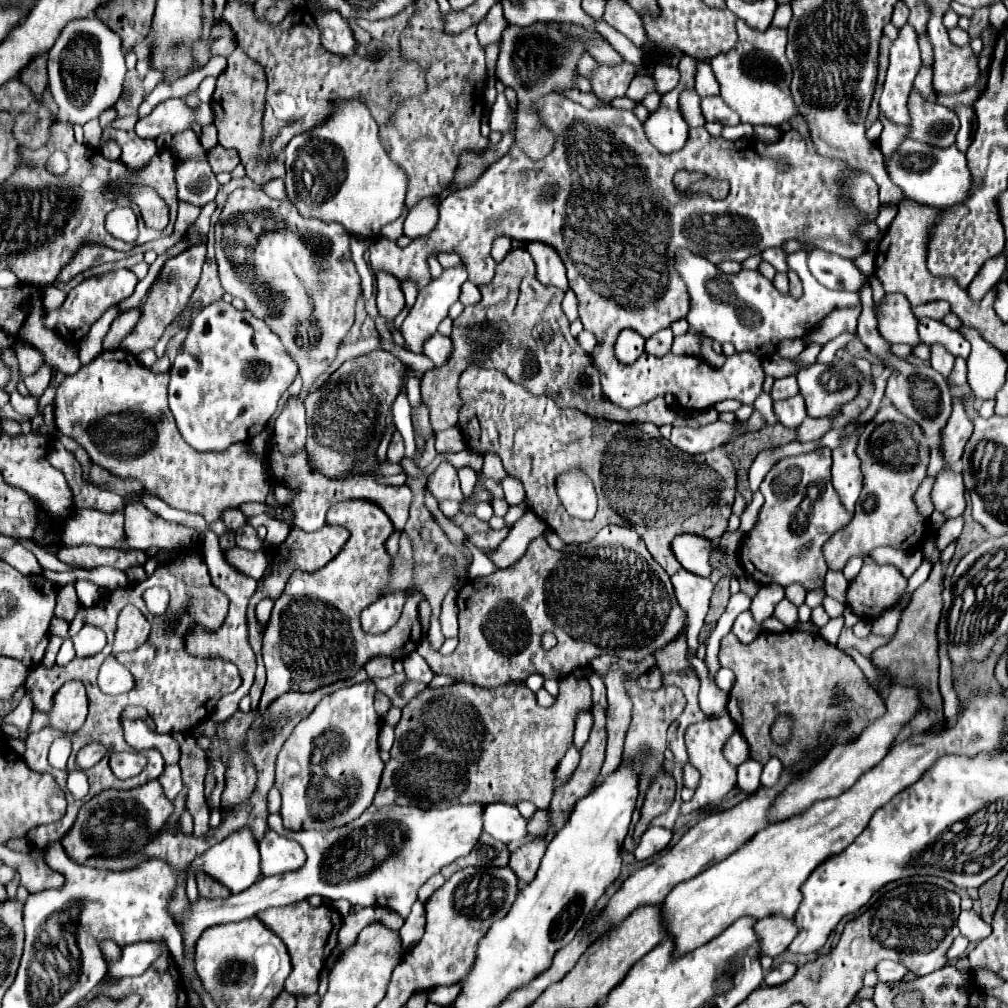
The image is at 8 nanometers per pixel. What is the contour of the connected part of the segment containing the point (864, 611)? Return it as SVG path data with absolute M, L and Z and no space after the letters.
M866 557L860 575L848 585L846 595L848 595L848 605L852 607L852 611L862 621L874 623L886 609L890 609L898 603L904 589L906 589L906 579L902 577L902 573L894 565L876 565L870 557Z

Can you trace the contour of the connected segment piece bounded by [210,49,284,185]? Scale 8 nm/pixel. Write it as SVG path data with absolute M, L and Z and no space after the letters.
M236 49L228 57L226 71L218 77L216 89L218 93L212 95L212 111L214 111L214 125L218 129L218 145L226 149L236 149L242 165L246 167L246 175L262 185L268 179L284 177L284 157L282 152L274 159L264 161L258 157L262 144L262 109L264 109L264 93L266 93L266 75L262 65L248 59L244 51Z

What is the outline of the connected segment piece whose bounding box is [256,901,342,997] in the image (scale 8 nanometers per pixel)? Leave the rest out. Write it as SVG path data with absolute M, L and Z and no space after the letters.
M296 903L292 907L274 907L256 915L274 935L278 935L284 945L288 947L292 959L292 973L284 983L284 991L294 997L310 997L318 991L318 975L324 969L324 961L328 957L328 941L330 933L334 931L334 947L336 947L336 933L342 927L342 917L334 907L320 905L312 907L310 903Z

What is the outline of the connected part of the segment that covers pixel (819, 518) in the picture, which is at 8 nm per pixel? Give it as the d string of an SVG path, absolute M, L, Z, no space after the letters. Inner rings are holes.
M824 447L792 457L788 463L772 467L764 477L760 491L766 501L758 523L742 543L742 565L756 581L778 583L782 587L800 583L806 591L824 587L828 567L824 567L822 545L852 519L832 487L830 465L832 451ZM796 551L802 551L804 557L796 557Z

